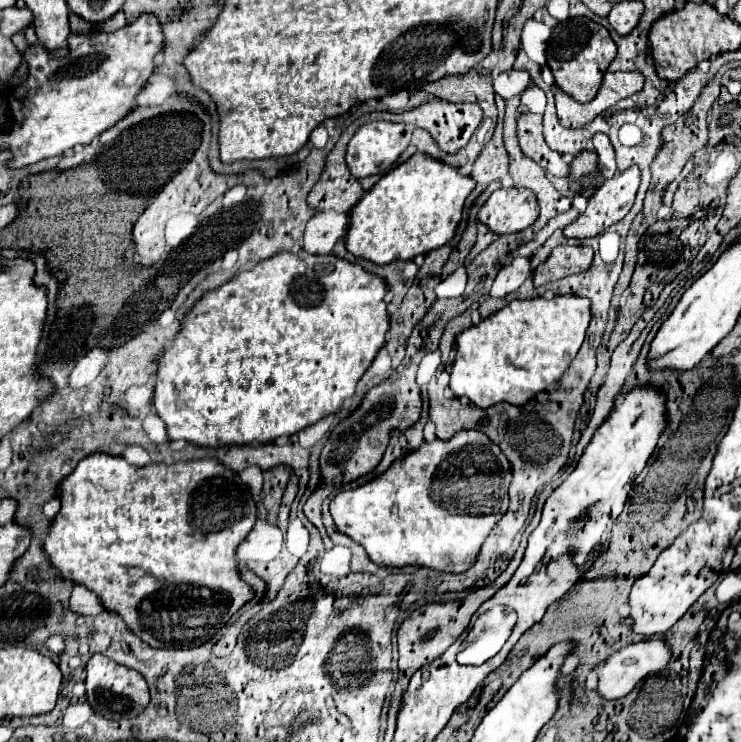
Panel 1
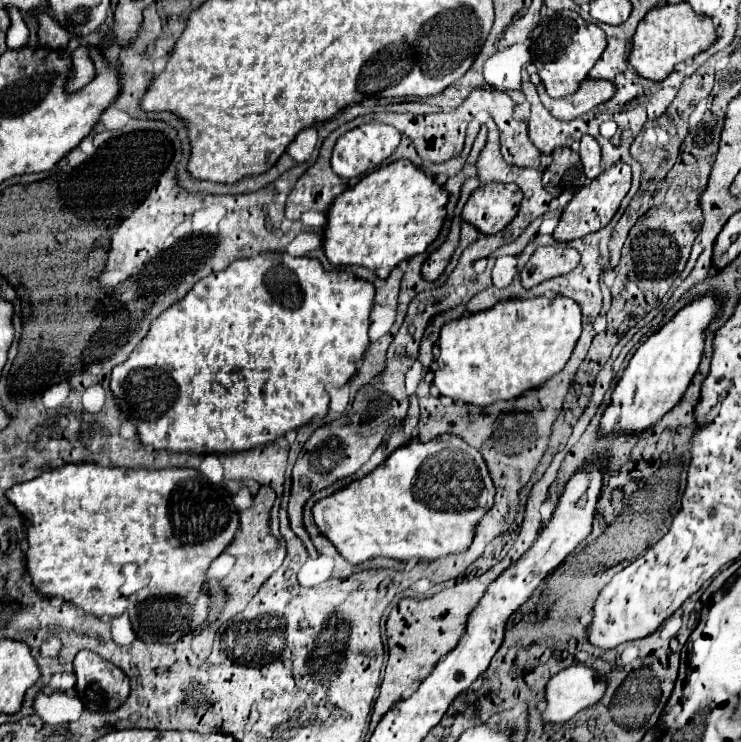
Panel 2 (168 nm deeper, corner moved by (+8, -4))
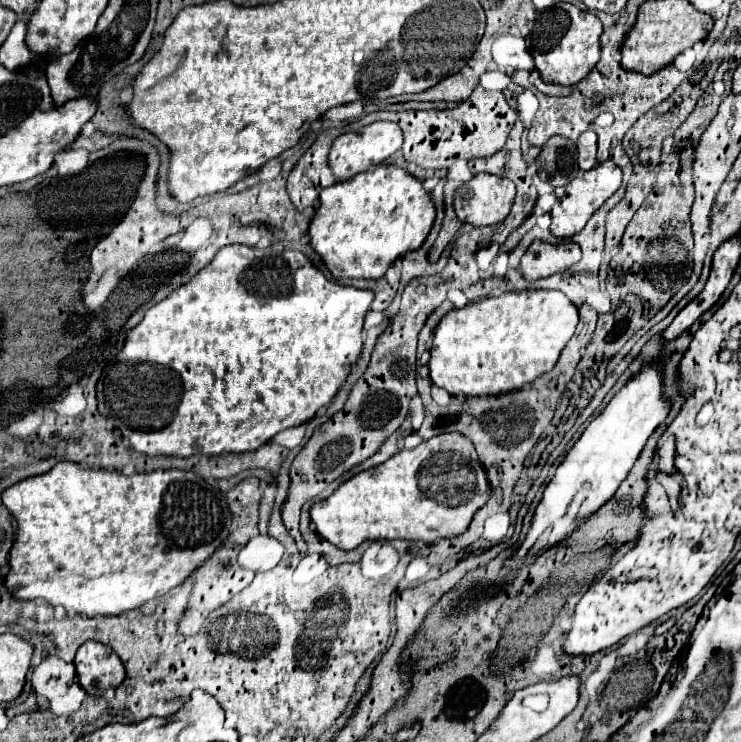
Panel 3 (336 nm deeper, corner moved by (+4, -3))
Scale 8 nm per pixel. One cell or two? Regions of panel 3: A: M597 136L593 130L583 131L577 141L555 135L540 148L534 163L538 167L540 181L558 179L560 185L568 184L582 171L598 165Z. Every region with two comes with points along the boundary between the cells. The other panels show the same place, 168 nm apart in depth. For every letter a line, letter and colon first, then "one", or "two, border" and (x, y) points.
A: two, border (575, 142), (577, 167), (581, 171)

